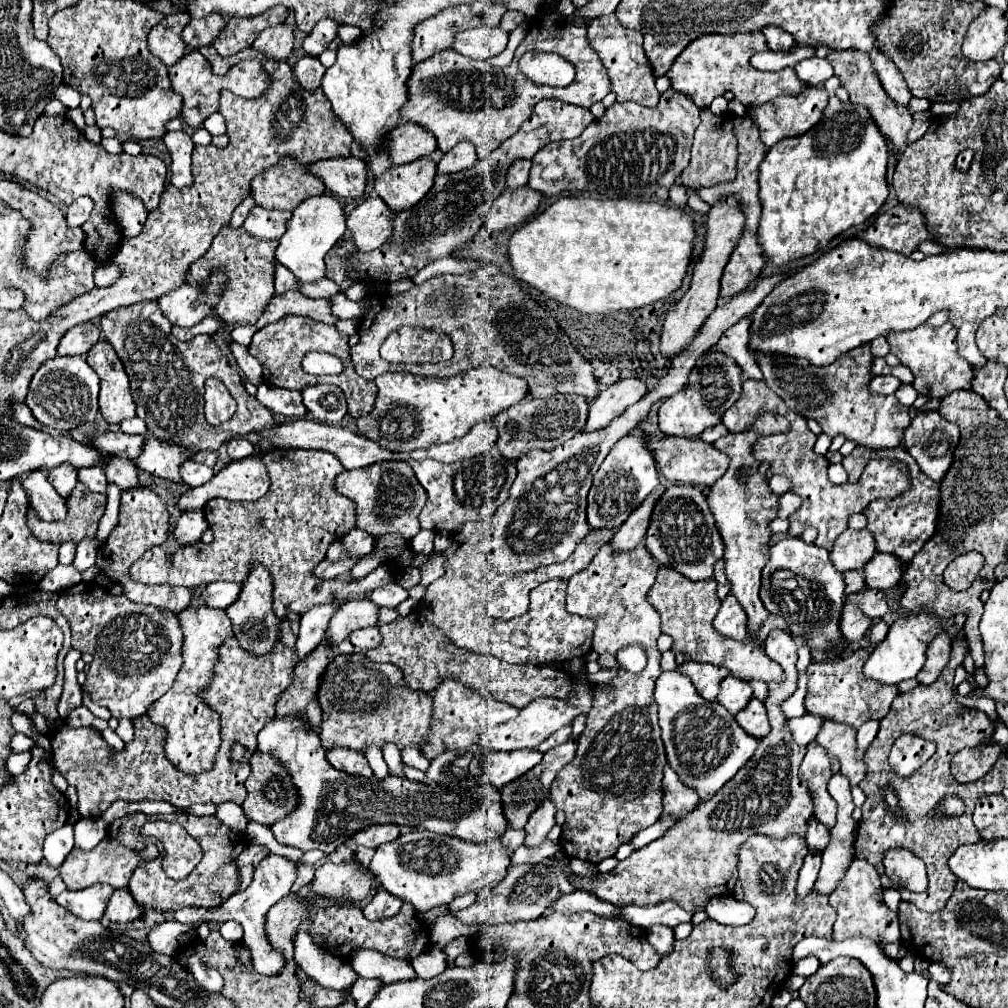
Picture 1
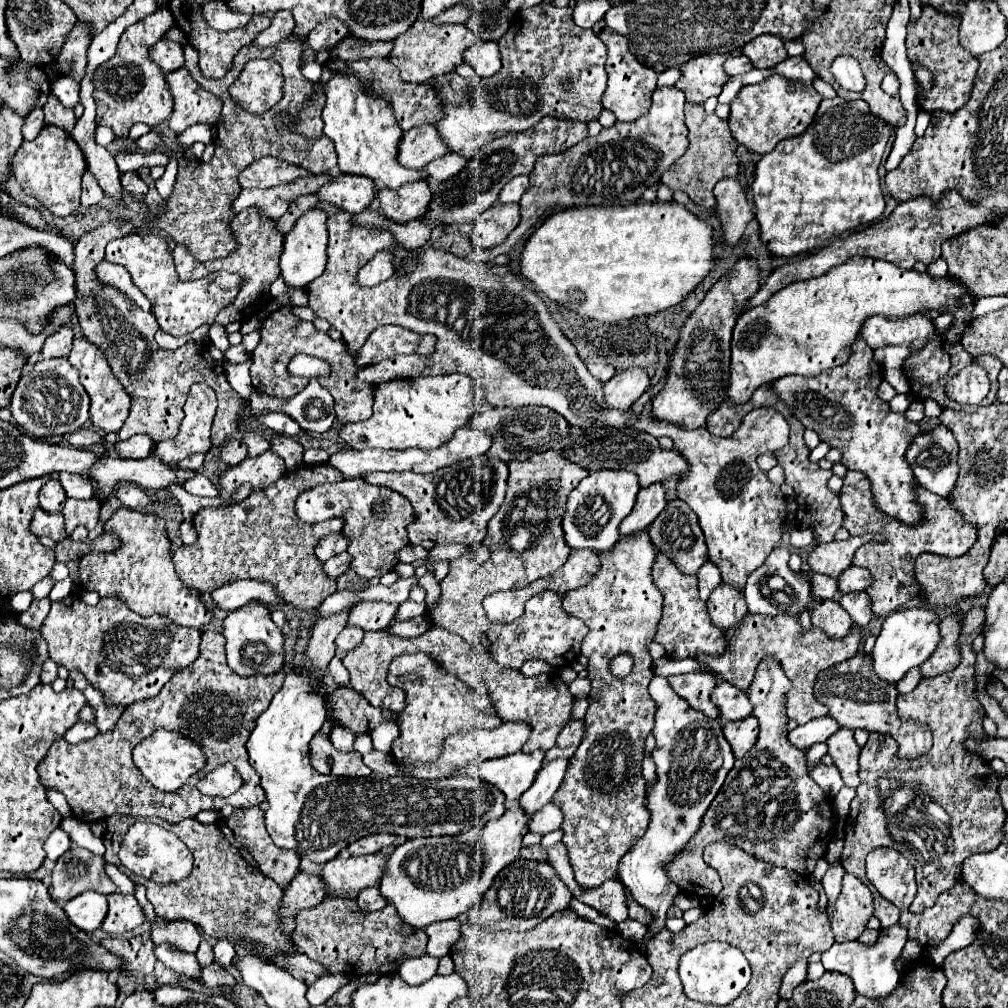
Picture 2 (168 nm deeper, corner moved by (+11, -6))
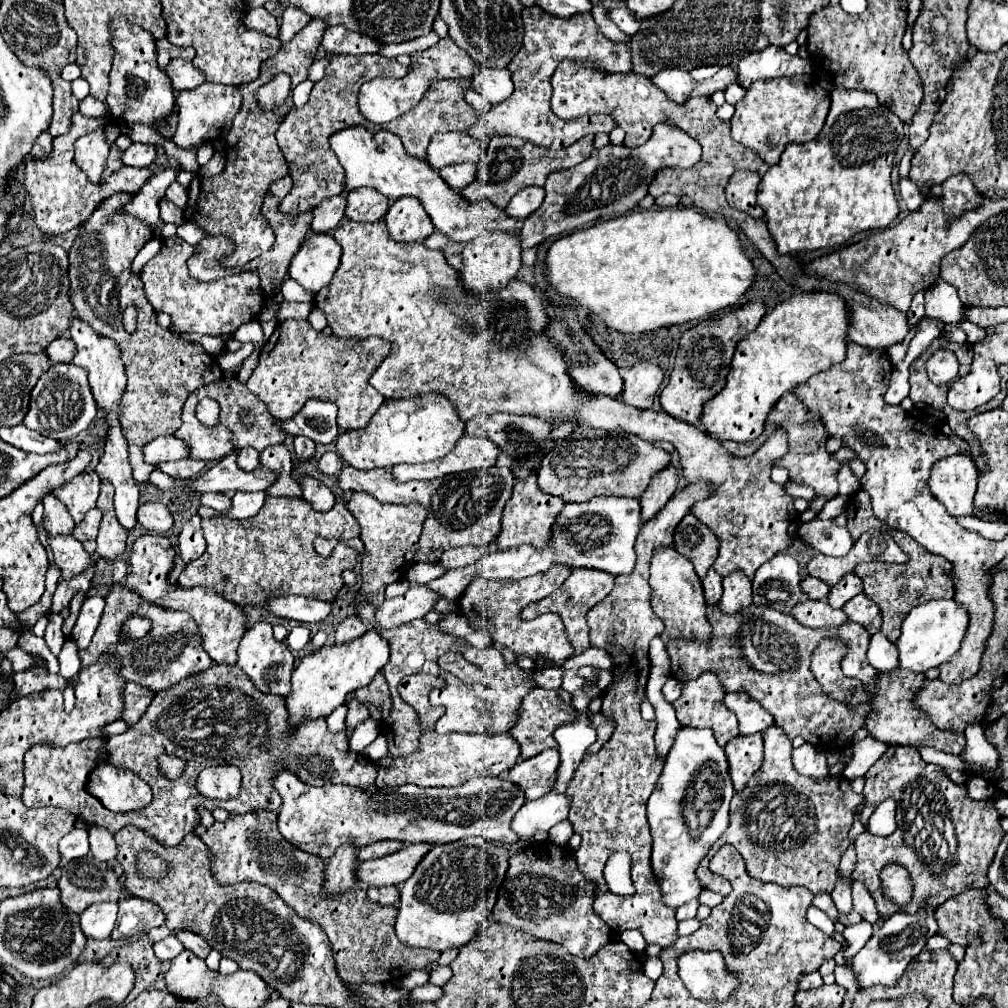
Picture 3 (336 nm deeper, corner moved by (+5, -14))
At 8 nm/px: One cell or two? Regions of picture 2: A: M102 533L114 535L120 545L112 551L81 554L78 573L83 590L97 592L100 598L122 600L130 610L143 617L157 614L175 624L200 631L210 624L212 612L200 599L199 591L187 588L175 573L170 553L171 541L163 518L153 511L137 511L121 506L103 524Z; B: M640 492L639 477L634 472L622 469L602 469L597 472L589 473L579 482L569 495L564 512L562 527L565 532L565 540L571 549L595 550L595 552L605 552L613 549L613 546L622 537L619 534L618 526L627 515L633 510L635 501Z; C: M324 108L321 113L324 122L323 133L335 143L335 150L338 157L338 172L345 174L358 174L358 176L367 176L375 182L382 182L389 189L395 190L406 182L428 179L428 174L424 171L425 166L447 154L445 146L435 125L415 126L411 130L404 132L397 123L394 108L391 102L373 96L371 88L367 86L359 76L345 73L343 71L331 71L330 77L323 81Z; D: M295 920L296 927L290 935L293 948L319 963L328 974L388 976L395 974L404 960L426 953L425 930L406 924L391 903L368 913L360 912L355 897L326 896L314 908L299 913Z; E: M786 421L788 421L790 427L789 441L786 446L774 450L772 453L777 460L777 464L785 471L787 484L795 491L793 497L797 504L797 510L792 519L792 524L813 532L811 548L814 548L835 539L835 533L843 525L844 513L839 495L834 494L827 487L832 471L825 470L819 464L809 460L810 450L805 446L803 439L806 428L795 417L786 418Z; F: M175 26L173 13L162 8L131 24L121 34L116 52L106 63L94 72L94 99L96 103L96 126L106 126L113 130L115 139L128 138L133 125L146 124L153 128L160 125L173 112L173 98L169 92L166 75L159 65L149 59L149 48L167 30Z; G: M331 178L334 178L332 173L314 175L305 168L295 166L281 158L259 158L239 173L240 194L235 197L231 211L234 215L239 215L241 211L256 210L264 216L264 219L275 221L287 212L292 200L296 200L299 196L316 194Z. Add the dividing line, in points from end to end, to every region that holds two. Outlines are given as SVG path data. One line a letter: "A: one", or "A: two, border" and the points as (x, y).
A: one
B: one
C: two, border (404, 133), (397, 144), (396, 160), (404, 167), (423, 170)
D: one
E: one
F: one
G: two, border (314, 175), (266, 188), (252, 187), (240, 189)

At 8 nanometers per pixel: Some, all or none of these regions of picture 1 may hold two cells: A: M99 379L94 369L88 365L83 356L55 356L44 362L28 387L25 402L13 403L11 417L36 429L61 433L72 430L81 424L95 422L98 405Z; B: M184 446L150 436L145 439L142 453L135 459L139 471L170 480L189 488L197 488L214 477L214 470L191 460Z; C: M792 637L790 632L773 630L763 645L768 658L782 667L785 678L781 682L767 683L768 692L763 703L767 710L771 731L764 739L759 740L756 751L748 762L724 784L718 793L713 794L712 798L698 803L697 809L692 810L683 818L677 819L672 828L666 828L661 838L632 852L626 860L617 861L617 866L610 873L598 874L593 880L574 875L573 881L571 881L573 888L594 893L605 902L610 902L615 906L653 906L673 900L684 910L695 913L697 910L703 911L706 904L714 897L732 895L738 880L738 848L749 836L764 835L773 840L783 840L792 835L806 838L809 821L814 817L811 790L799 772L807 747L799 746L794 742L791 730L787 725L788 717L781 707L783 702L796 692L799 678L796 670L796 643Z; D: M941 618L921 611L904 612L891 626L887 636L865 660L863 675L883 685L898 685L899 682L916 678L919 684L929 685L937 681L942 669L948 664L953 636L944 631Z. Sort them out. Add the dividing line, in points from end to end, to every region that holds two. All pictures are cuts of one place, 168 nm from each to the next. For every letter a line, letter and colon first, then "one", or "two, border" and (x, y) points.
A: two, border (25, 402), (33, 417), (43, 428)
B: two, border (190, 459), (185, 461), (179, 468), (180, 478), (185, 484)
C: one
D: two, border (943, 631), (927, 646), (925, 661), (915, 675), (916, 677)

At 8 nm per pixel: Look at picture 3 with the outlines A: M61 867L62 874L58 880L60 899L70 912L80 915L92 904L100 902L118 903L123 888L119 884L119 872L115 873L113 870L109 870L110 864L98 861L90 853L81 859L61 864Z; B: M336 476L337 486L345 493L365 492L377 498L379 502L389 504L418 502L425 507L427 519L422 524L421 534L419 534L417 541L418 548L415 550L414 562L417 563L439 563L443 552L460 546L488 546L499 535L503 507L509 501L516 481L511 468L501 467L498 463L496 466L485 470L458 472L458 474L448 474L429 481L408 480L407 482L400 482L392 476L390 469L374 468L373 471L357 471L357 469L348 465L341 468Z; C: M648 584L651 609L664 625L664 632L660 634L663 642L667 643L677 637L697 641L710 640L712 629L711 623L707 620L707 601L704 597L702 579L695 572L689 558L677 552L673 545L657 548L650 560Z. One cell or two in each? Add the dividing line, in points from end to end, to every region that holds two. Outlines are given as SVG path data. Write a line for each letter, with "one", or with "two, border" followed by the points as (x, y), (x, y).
A: one
B: one
C: one

